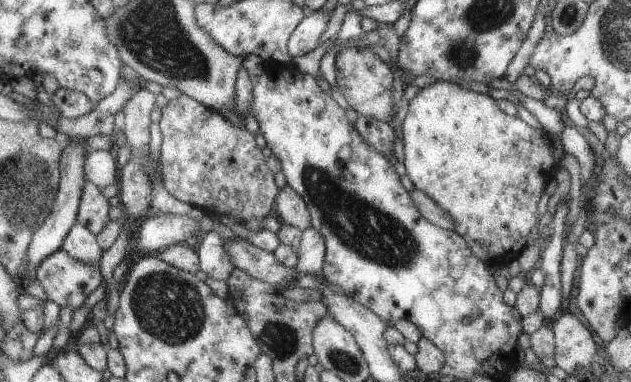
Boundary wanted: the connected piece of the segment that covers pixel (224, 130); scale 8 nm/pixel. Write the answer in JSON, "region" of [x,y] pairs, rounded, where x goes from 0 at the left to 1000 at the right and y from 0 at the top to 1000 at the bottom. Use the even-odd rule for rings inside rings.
{"region":[[[287,246],[276,262],[268,262],[255,285],[252,314],[255,343],[255,474],[261,497],[277,524],[301,534],[322,558],[345,573],[369,571],[391,602],[414,602],[414,576],[433,560],[436,518],[441,508],[429,445],[423,440],[414,390],[404,377],[403,359],[391,346],[388,330],[376,335],[360,309],[350,309],[334,283],[311,267]]]}

